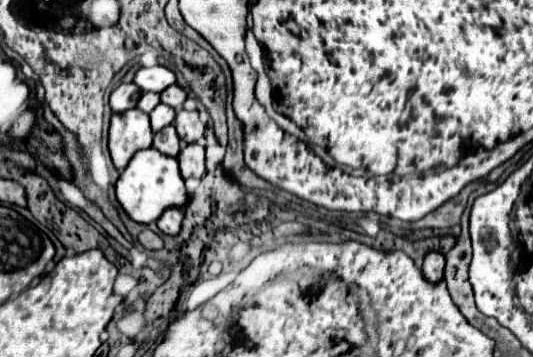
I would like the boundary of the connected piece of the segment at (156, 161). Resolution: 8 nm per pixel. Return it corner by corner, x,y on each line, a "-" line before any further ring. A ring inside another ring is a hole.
155,147
137,151
133,155
133,159
129,161
129,165
125,167
125,171
119,175
115,183
115,195
123,211
135,223
141,223
141,225
149,225
157,221
165,209
171,209
171,207
181,209
181,207
187,207
189,203
189,193
183,185
183,177
179,175
177,159
165,157

